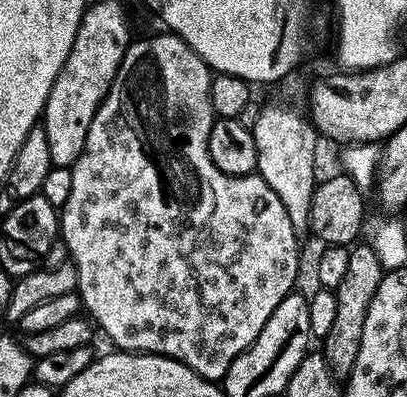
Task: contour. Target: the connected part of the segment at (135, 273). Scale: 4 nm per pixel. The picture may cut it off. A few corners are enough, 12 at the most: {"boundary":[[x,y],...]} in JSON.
{"boundary":[[131,41],[60,242],[122,352],[221,380],[250,246],[300,236],[212,164],[212,71]]}

